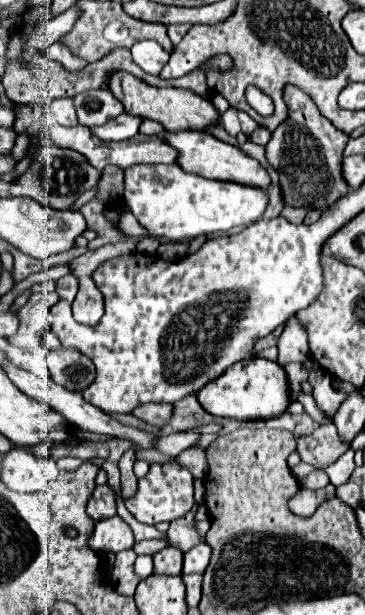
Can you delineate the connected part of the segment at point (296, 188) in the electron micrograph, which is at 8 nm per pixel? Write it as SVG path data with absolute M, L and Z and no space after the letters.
M285 85L283 101L287 103L287 119L273 131L271 141L265 145L269 163L279 171L283 199L287 205L305 209L323 209L327 203L343 197L349 189L339 173L341 151L349 141L349 135L339 131L327 121L313 99L295 85Z

